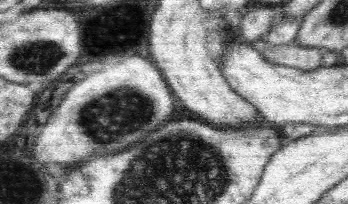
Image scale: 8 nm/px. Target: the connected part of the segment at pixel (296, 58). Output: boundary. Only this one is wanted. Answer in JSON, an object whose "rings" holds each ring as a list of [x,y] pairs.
{"rings":[[[259,38],[252,44],[258,51],[263,52],[268,62],[304,71],[319,69],[320,63],[322,63],[322,55],[325,53],[322,48],[302,46],[296,41],[274,45]]]}

